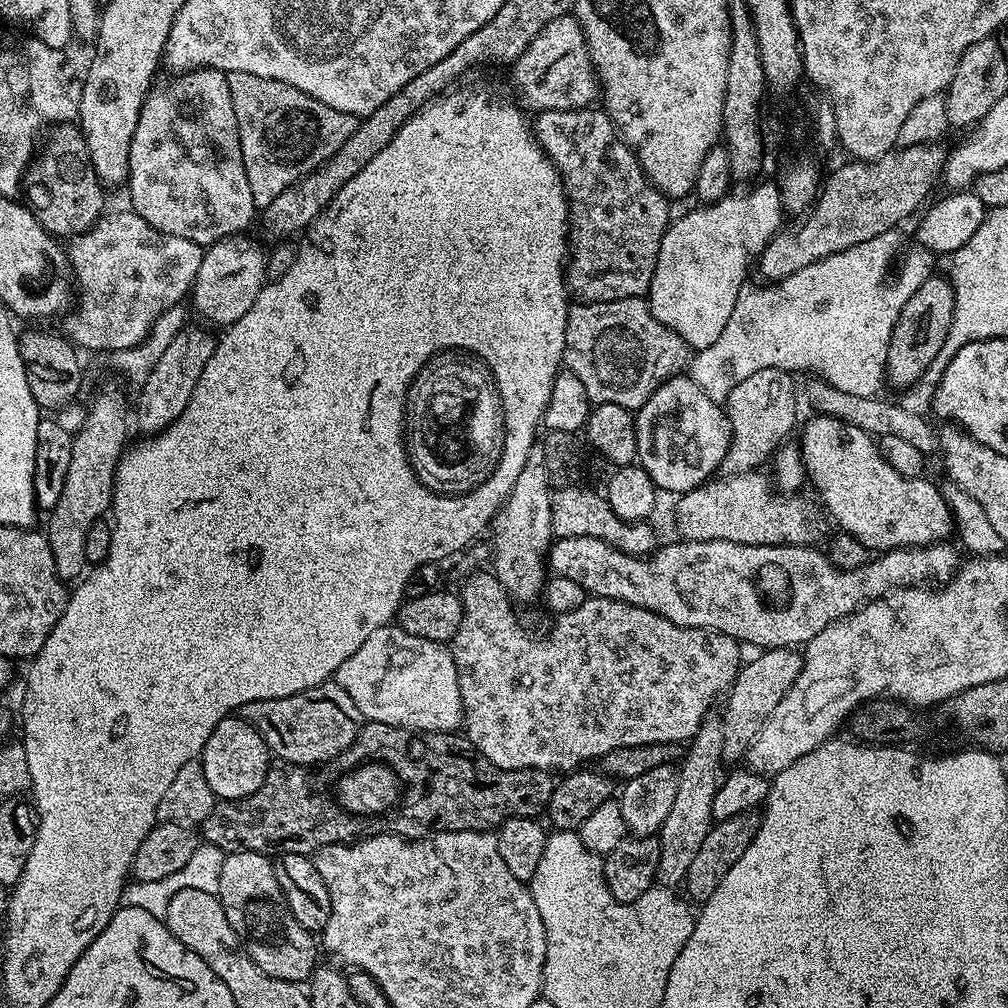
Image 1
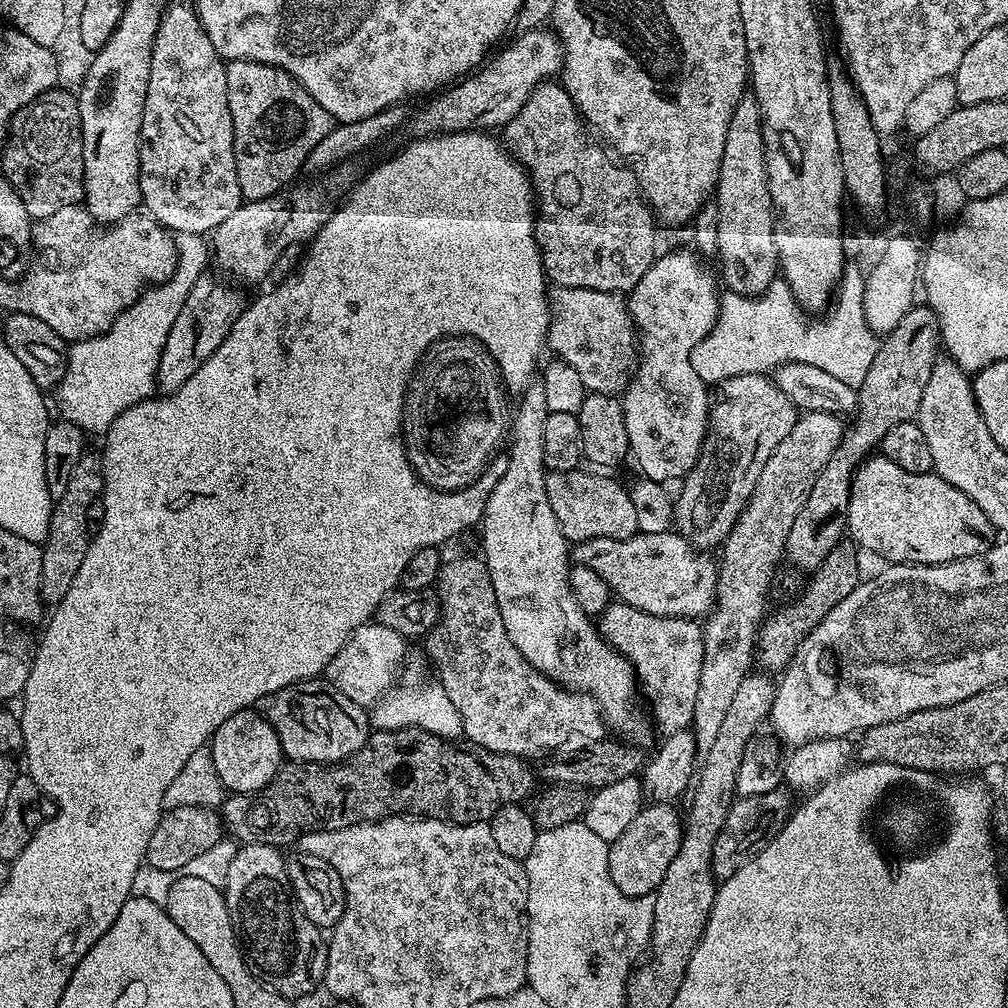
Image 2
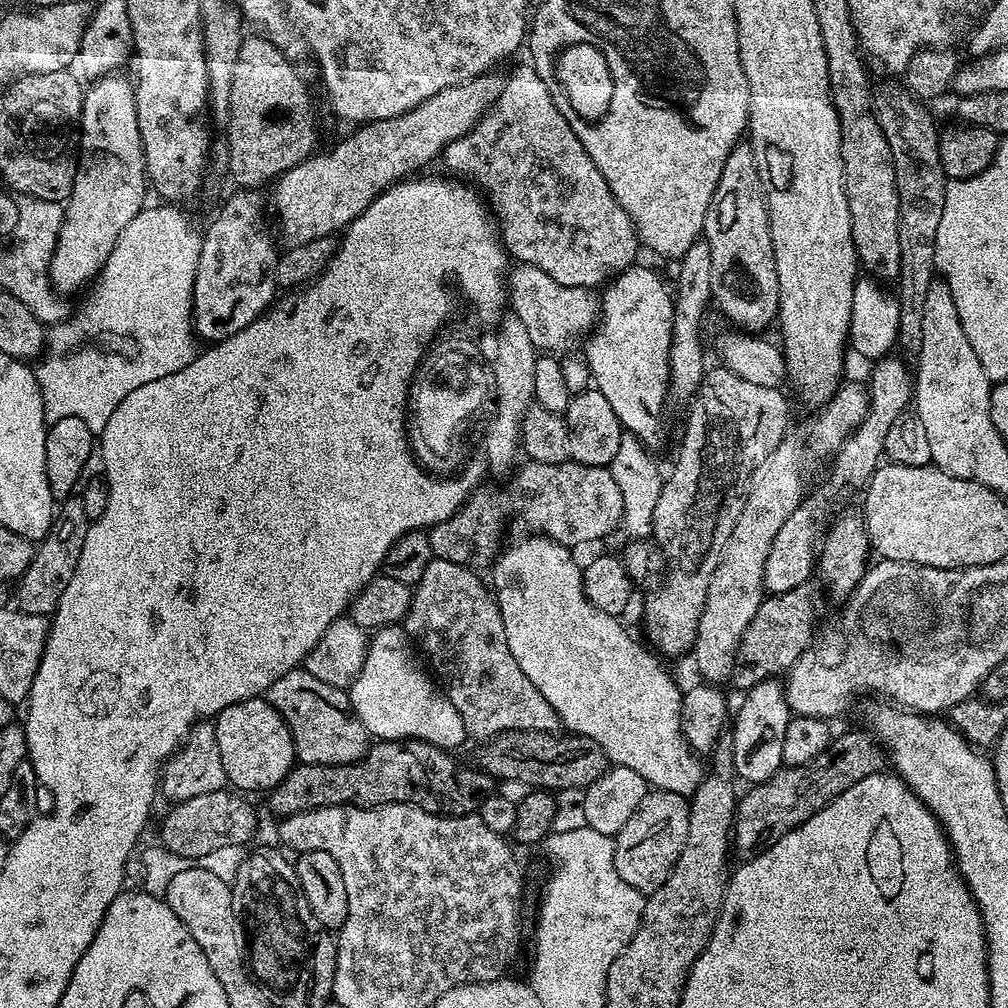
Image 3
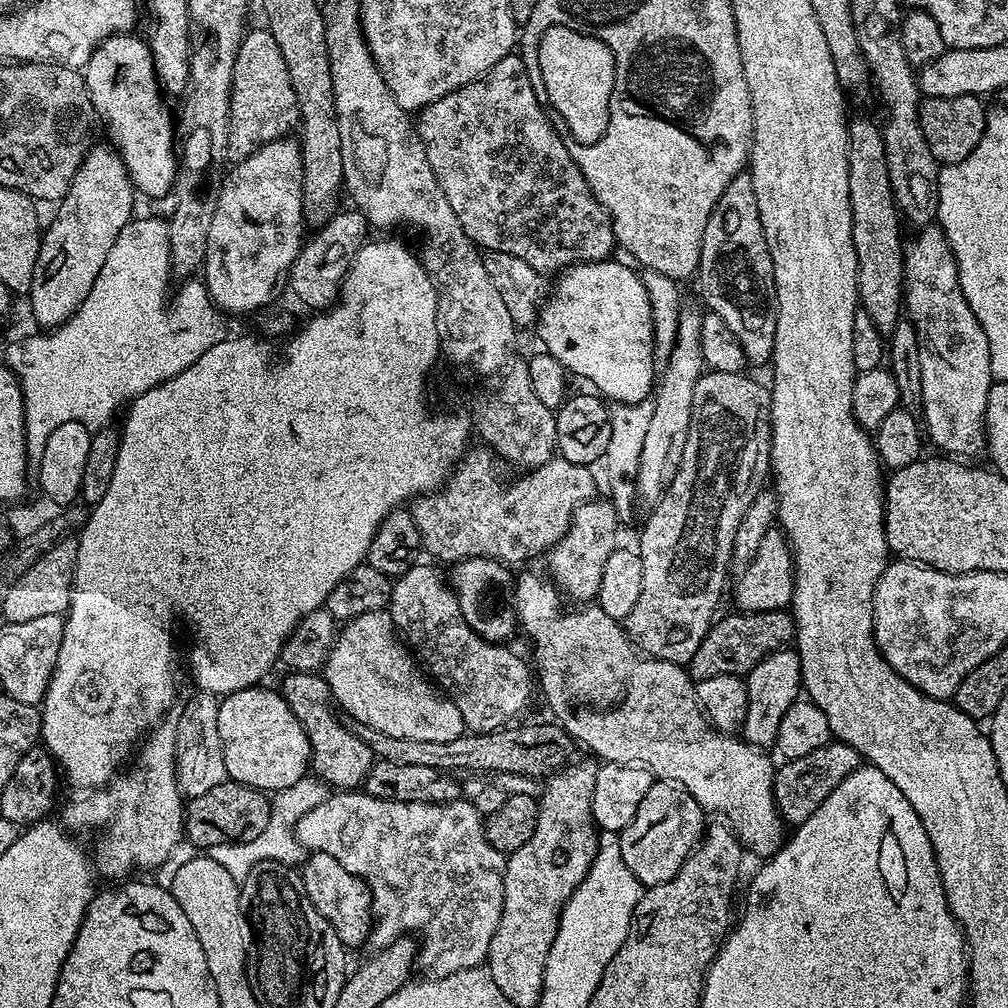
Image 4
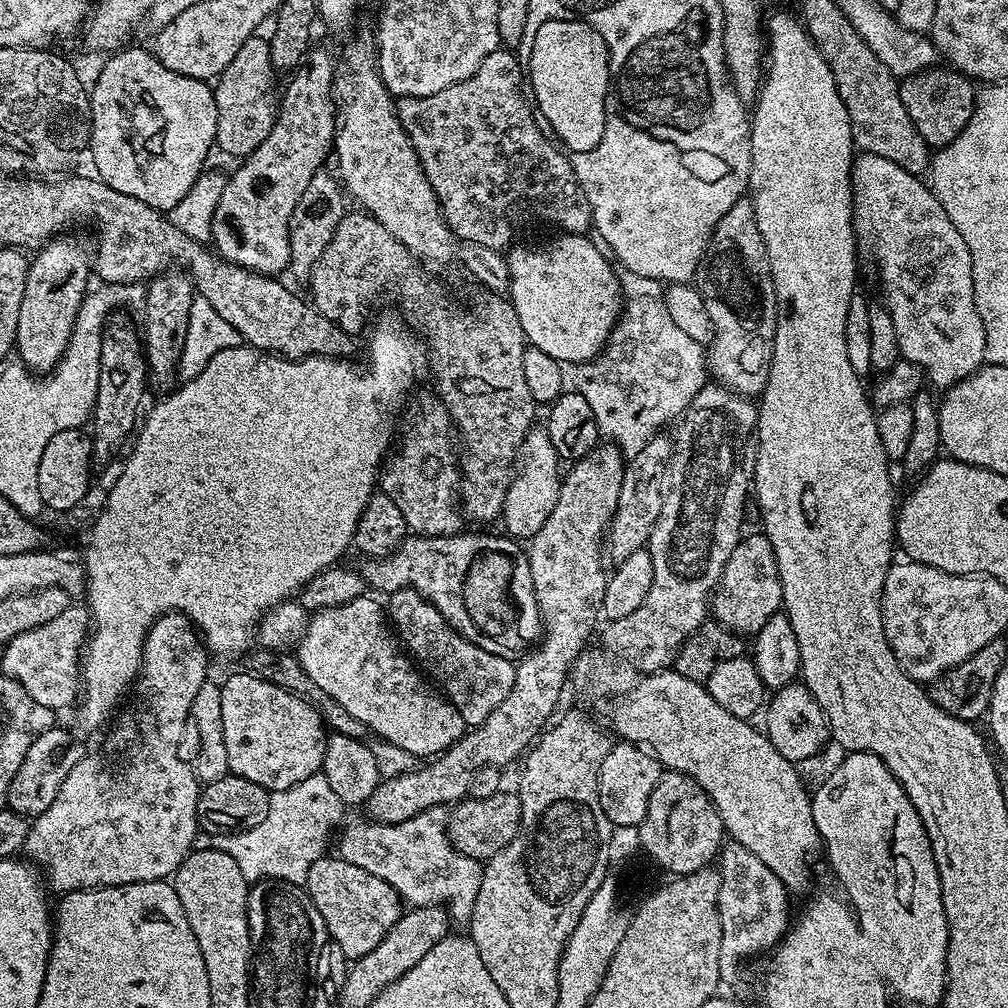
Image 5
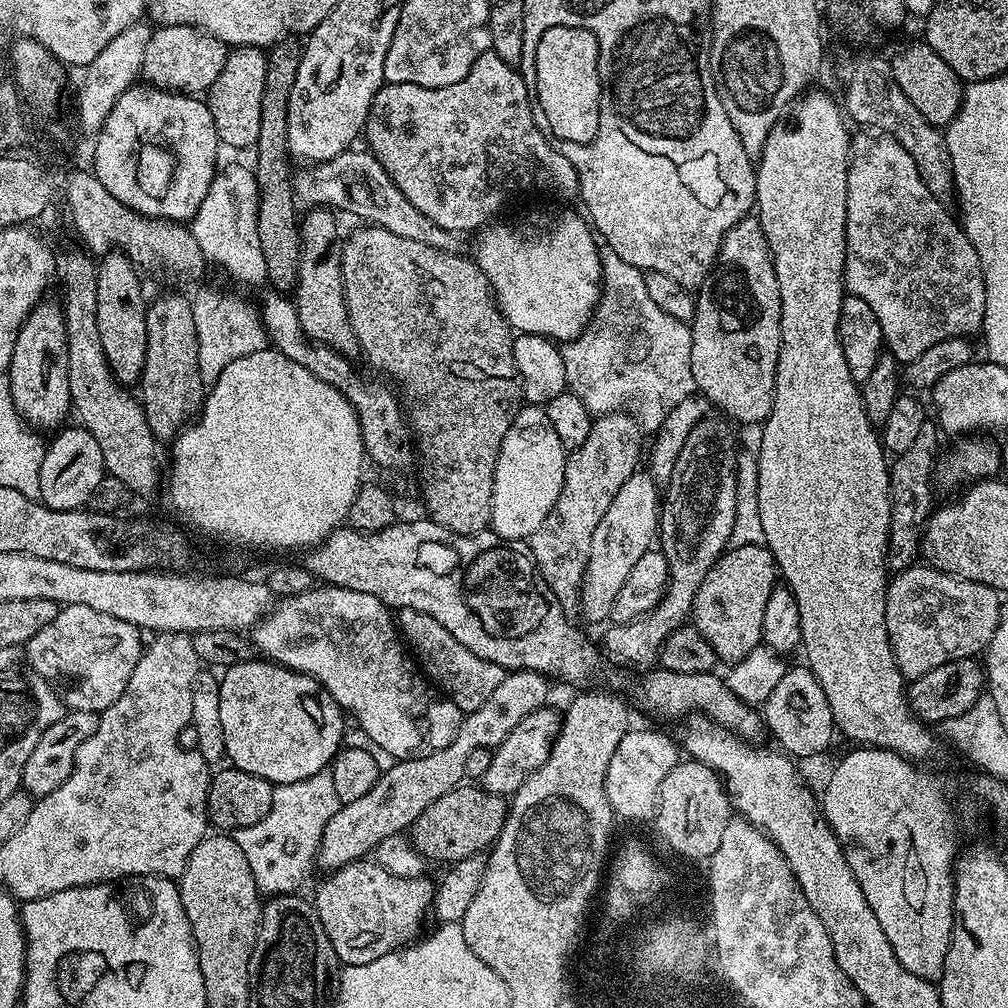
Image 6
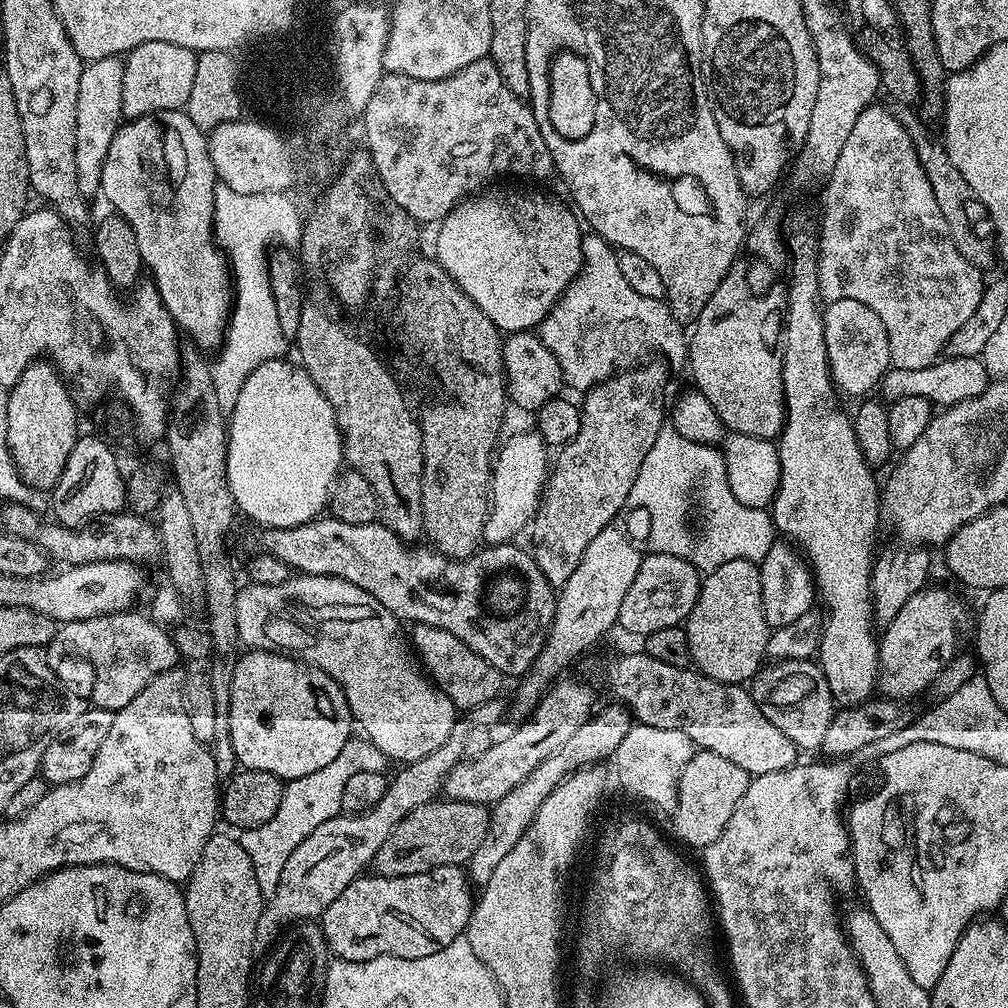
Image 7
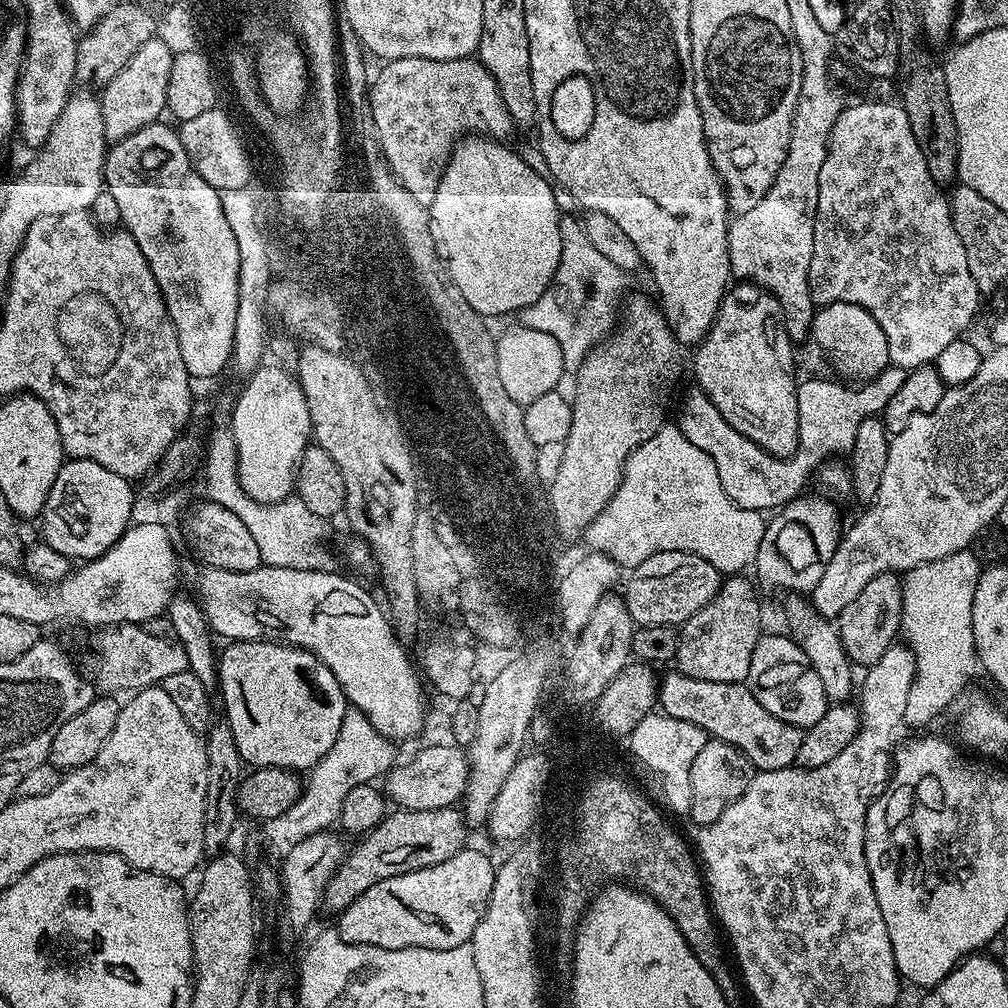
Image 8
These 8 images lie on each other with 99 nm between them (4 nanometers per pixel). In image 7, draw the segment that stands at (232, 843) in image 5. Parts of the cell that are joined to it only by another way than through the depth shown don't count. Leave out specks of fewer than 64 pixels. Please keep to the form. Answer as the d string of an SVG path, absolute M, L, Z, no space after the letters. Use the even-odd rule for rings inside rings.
M351 736L342 746L341 753L329 765L285 783L282 802L274 818L270 818L270 822L243 829L239 833L239 842L254 865L254 878L258 878L258 890L262 890L266 898L272 896L274 890L278 890L278 880L282 878L282 866L286 866L286 858L294 854L298 842L308 837L315 827L341 813L342 793L346 780L355 774L384 772L386 766L388 766L387 757L374 747L367 737Z

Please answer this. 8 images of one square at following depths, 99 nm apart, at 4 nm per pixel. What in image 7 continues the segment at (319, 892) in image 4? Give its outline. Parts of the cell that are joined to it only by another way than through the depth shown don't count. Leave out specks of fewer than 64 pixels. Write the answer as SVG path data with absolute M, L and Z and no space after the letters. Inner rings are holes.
M451 864L435 868L422 874L409 876L381 876L379 874L361 874L357 876L334 902L319 917L320 929L324 931L324 940L328 943L328 951L333 957L350 962L366 962L379 956L397 956L398 958L426 958L426 954L434 954L459 936L465 935L468 919L472 916L474 903L473 885L463 867Z

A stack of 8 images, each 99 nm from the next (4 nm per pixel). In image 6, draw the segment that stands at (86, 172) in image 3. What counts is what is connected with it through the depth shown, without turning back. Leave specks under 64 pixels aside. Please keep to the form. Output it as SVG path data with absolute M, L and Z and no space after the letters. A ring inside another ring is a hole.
M45 298L29 312L26 322L18 330L6 375L12 401L25 424L36 430L56 430L65 423L64 415L69 415L72 407L68 335L64 325L64 310L57 301L55 304L51 298Z

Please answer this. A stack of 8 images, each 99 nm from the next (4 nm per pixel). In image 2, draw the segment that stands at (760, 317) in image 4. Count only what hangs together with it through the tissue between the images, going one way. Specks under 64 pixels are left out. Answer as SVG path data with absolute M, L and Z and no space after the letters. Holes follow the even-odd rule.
M745 94L741 96L738 103L734 106L734 114L730 118L730 126L726 130L726 146L722 150L722 162L720 163L720 173L718 174L718 178L716 179L716 186L714 189L714 203L718 206L718 214L720 215L720 221L718 222L718 226L716 229L718 230L718 261L720 260L720 272L719 275L722 277L724 275L724 280L726 283L727 291L729 292L737 292L740 295L744 296L760 296L764 291L767 290L767 287L773 282L773 280L777 279L778 276L778 257L776 255L776 230L774 227L774 209L772 207L772 195L770 194L770 190L768 189L768 175L766 174L766 162L764 161L764 139L762 138L762 130L760 129L760 107L758 106L758 102L756 101L756 97L751 94Z

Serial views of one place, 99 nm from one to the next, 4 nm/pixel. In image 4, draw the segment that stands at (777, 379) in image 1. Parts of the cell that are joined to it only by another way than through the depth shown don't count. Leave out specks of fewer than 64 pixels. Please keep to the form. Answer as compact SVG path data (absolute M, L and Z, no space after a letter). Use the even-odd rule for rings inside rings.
M705 371L698 378L694 386L694 402L692 403L692 417L690 418L690 430L686 450L682 450L682 462L678 466L678 474L674 474L674 482L661 495L660 501L651 509L648 521L640 532L640 545L638 551L642 558L644 577L642 578L642 594L638 594L638 602L634 602L634 610L622 622L622 627L628 634L628 639L643 655L651 656L654 660L665 660L674 662L681 666L691 665L694 658L694 650L702 646L702 638L706 638L708 629L712 627L717 619L716 607L720 604L720 595L724 592L724 583L728 580L728 564L733 563L732 547L734 536L738 534L738 522L742 522L742 514L750 510L750 502L765 487L764 479L770 476L770 465L772 462L772 393L767 387L764 388L756 380L751 380L748 374L738 372L714 372Z

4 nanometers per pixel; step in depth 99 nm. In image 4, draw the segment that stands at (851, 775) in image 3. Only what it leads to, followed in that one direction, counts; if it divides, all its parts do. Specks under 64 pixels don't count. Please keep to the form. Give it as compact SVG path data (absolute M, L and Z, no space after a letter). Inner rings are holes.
M833 739L821 748L816 748L805 756L794 756L783 761L784 765L775 769L776 781L772 789L776 799L776 809L784 819L785 825L798 826L826 802L829 794L843 782L854 770L862 767L862 757L854 746L843 744L841 740Z

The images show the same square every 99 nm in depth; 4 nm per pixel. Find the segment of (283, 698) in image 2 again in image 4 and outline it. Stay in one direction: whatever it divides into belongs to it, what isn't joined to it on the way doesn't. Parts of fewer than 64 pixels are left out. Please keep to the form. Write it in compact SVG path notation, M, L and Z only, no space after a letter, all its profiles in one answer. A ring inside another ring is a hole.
M289 671L287 675L288 677L278 685L278 691L290 706L290 710L294 710L294 718L302 722L302 730L310 742L312 751L311 771L333 789L359 789L374 763L370 746L366 746L366 742L355 736L347 723L343 724L332 713L333 705L329 703L332 700L332 691L328 689L323 675L316 672L293 671Z

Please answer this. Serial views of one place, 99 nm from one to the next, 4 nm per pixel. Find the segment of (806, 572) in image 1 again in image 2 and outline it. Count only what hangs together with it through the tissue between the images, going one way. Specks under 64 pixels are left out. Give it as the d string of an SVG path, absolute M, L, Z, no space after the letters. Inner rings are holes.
M675 530L662 534L637 531L625 540L592 537L579 541L570 556L575 563L594 570L619 603L634 606L646 614L700 618L711 612L716 602L717 561L711 560L707 551L697 550Z

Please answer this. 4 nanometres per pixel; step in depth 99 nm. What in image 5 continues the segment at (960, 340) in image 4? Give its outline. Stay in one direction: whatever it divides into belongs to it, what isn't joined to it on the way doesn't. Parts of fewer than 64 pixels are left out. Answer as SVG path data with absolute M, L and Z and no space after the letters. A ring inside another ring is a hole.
M861 151L852 161L852 227L856 229L857 249L880 267L882 300L894 318L901 357L922 368L933 389L947 390L977 372L986 360L986 330L974 302L970 250L931 187L896 160Z

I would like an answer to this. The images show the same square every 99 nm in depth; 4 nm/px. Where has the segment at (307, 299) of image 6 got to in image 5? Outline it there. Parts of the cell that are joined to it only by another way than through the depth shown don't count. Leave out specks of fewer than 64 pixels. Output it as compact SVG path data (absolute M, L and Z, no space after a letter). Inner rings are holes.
M321 170L310 178L310 186L306 186L306 191L302 198L298 198L298 206L294 206L294 214L290 218L290 272L293 272L298 279L307 281L312 275L312 267L322 258L322 250L330 246L330 238L338 230L338 222L342 222L346 211L344 198L345 189L341 181L335 175L332 176L328 170Z

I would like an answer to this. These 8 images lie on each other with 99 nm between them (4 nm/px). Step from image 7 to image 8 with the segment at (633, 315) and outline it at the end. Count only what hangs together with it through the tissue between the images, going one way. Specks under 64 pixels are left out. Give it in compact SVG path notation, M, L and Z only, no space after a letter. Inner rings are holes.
M565 215L560 221L560 233L562 234L562 258L558 264L558 270L554 274L552 284L530 307L519 313L518 320L523 327L542 330L542 334L550 334L558 346L562 346L562 358L564 367L568 370L579 369L585 358L590 355L593 348L601 343L617 327L618 308L616 303L624 292L625 273L614 266L614 262L602 258L601 252L586 238L583 223L579 219Z

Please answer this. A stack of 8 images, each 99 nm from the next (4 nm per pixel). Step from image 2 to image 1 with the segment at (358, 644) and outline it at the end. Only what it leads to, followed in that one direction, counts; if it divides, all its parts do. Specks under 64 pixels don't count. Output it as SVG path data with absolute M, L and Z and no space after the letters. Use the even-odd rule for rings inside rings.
M395 623L374 630L374 634L370 634L370 638L366 638L366 642L362 642L362 646L358 646L342 666L338 666L334 680L342 690L346 690L346 694L350 694L365 721L386 722L386 726L409 728L415 732L456 732L463 725L462 694L451 651L436 640L406 634L406 630Z

